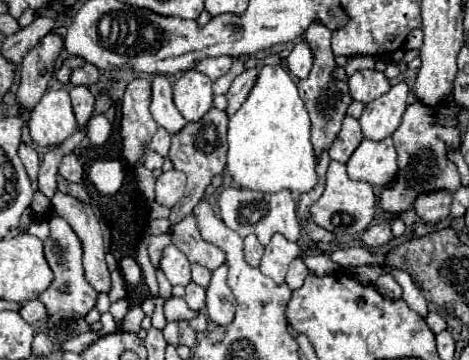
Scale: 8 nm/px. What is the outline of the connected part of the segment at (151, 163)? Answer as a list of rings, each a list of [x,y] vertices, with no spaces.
[[[145,149],[145,153],[143,153],[143,165],[147,167],[147,169],[159,169],[161,165],[163,165],[163,157],[159,155],[159,153],[155,153],[155,151],[151,151],[151,149]]]

